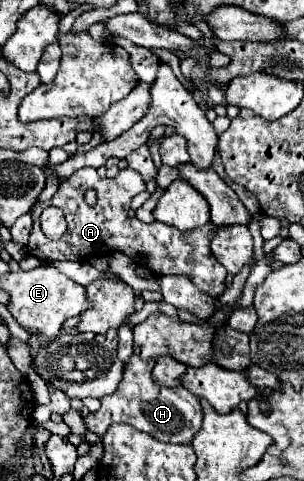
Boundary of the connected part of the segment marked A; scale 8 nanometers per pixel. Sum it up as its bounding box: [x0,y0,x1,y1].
[26,167,228,297]

